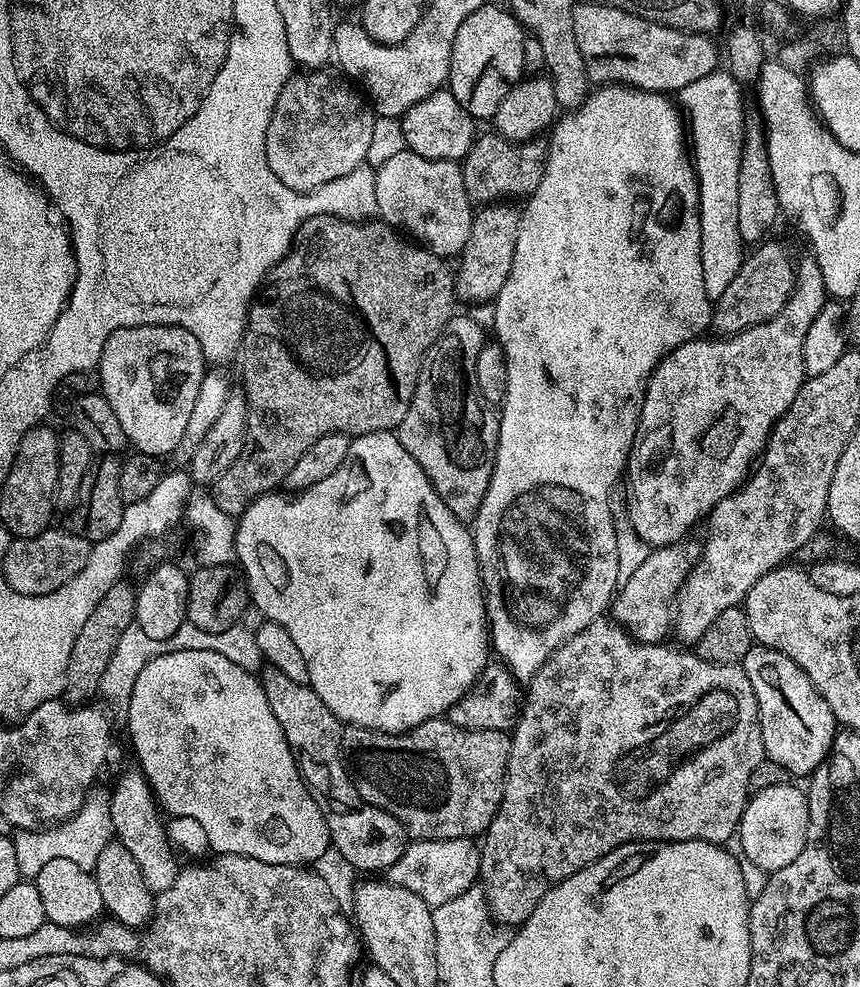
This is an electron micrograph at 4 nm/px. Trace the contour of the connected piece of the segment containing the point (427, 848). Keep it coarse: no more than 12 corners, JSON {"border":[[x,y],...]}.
{"border":[[471,839],[412,840],[386,880],[435,906],[475,885]]}

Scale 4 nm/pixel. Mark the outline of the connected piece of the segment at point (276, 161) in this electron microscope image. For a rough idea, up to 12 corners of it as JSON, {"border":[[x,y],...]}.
{"border":[[343,75],[286,81],[269,168],[312,192],[365,163],[375,111]]}

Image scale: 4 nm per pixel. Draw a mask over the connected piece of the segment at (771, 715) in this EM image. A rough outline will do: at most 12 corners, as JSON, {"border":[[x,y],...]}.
{"border":[[786,654],[742,661],[764,755],[811,777],[838,725]]}

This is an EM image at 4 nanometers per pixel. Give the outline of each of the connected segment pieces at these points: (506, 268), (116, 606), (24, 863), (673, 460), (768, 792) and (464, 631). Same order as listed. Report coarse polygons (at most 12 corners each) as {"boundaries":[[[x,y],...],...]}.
{"boundaries":[[[486,204],[454,272],[461,301],[492,302],[514,262],[521,209]],[[121,582],[86,618],[66,666],[64,696],[100,691],[114,646],[136,619],[136,588]],[[109,793],[69,820],[17,831],[21,877],[54,858],[92,872],[114,840]],[[799,257],[779,312],[660,359],[624,504],[678,544],[744,483],[806,379],[829,299]],[[755,789],[740,819],[743,857],[769,874],[806,846],[808,797]],[[395,431],[236,520],[345,725],[490,662],[471,527]]]}

